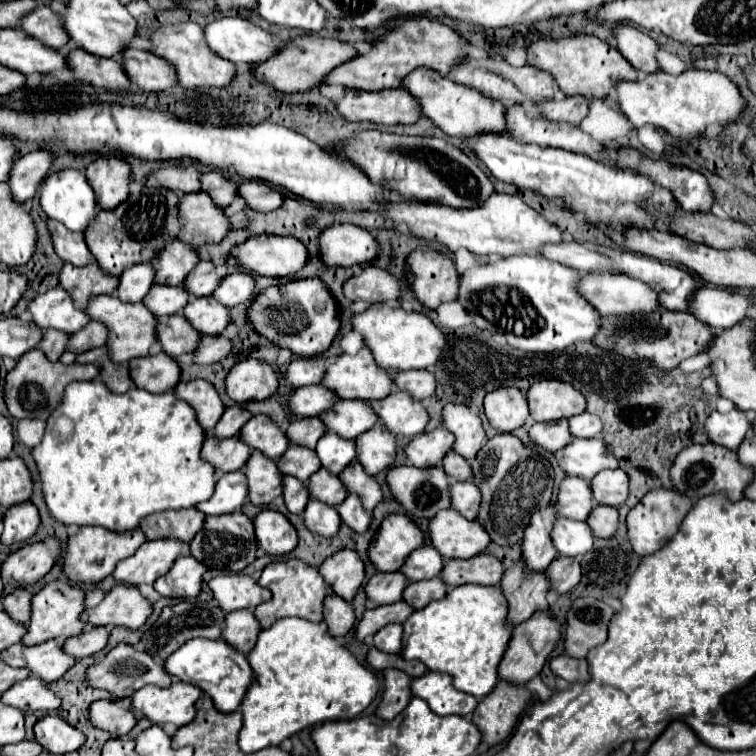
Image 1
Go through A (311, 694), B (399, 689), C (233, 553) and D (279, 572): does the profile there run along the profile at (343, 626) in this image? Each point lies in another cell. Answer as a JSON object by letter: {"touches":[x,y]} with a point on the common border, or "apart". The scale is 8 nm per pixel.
{"A":{"touches":[329,631]},"B":"apart","C":"apart","D":{"touches":[322,605]}}

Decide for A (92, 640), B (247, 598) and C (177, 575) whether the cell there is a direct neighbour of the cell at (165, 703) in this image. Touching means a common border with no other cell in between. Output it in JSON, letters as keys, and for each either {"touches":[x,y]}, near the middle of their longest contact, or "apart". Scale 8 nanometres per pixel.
{"A":"apart","B":"apart","C":"apart"}

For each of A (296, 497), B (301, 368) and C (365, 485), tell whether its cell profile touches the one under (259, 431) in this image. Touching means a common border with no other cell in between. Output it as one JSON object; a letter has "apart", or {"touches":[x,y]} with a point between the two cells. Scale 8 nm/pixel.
{"A":"apart","B":"apart","C":"apart"}

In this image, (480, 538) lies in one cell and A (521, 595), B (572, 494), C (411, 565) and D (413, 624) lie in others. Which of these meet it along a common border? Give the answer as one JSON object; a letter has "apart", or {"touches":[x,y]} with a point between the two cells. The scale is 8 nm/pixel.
{"A":"apart","B":"apart","C":{"touches":[437,551]},"D":"apart"}

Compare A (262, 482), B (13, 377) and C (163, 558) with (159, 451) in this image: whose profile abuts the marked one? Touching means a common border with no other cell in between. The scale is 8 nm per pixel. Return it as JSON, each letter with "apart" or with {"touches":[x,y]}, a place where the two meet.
{"A":"apart","B":{"touches":[63,393]},"C":"apart"}

